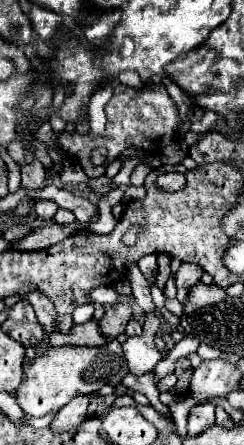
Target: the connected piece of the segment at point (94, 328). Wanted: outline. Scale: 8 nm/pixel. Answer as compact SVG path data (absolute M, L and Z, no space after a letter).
M86 321L82 325L72 325L72 331L68 331L66 335L50 335L50 343L52 345L86 345L86 347L98 347L106 343L106 337L102 335L98 321Z

